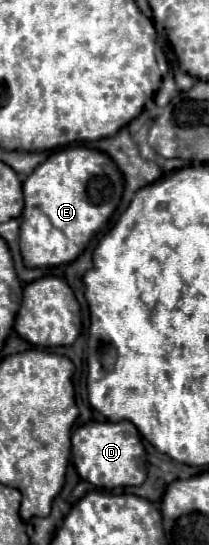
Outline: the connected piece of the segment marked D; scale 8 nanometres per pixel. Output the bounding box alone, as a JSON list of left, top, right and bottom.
[71,421,147,489]

